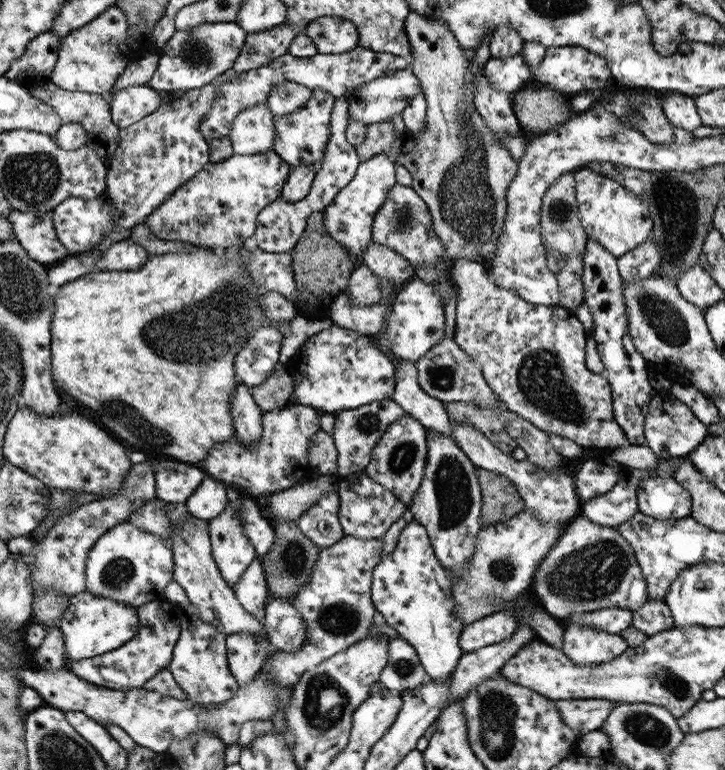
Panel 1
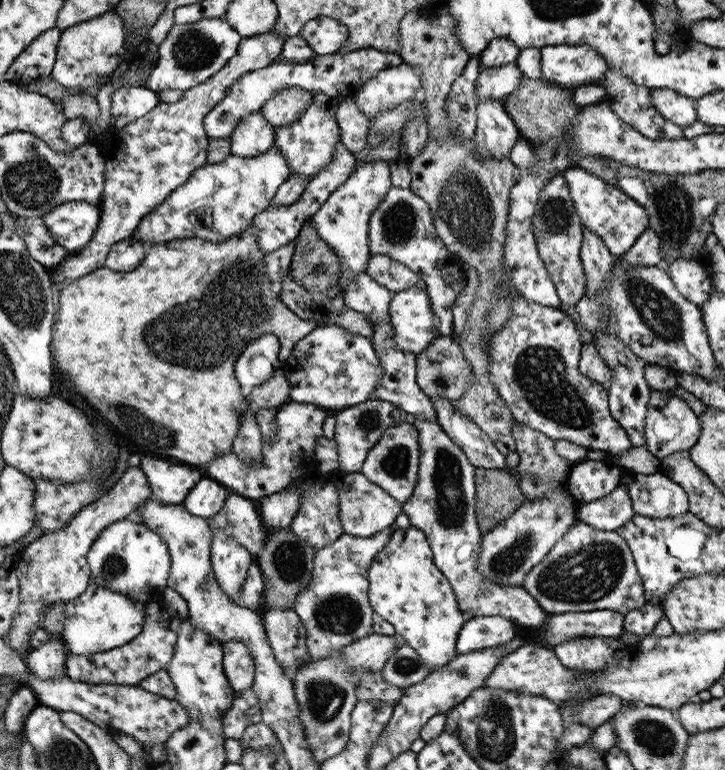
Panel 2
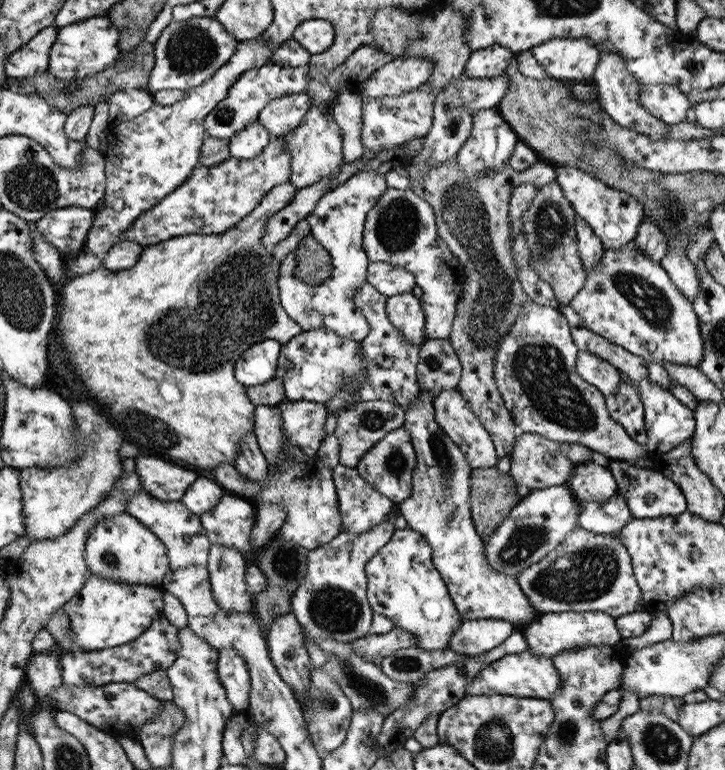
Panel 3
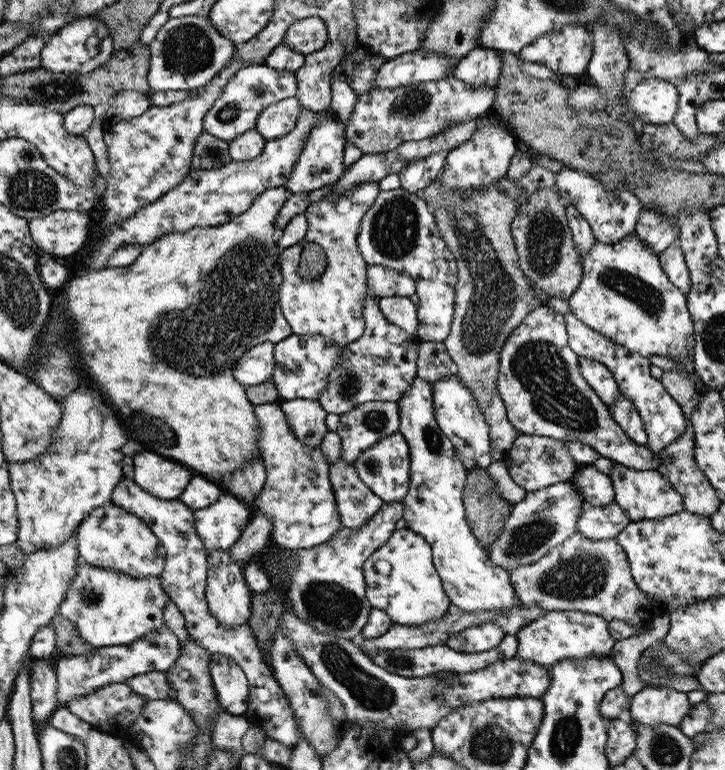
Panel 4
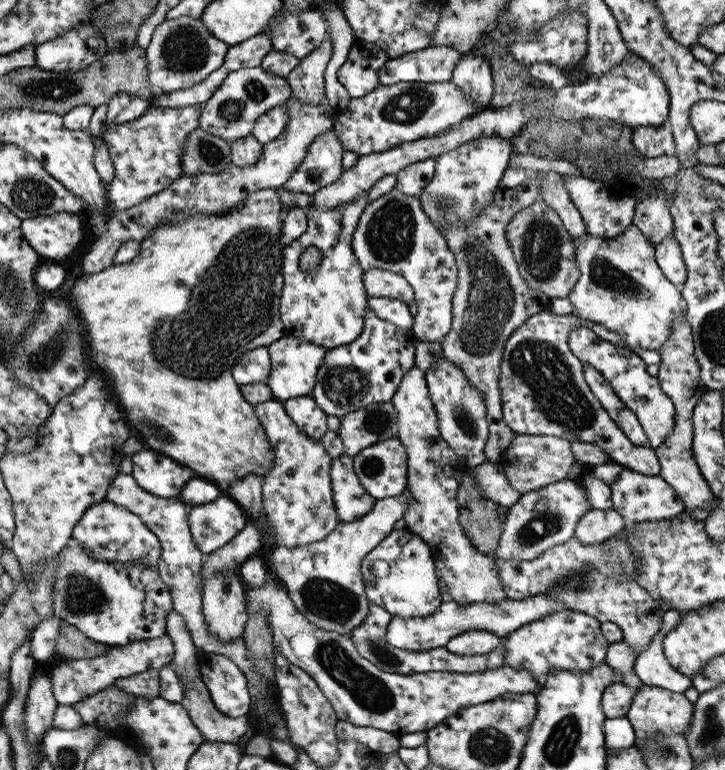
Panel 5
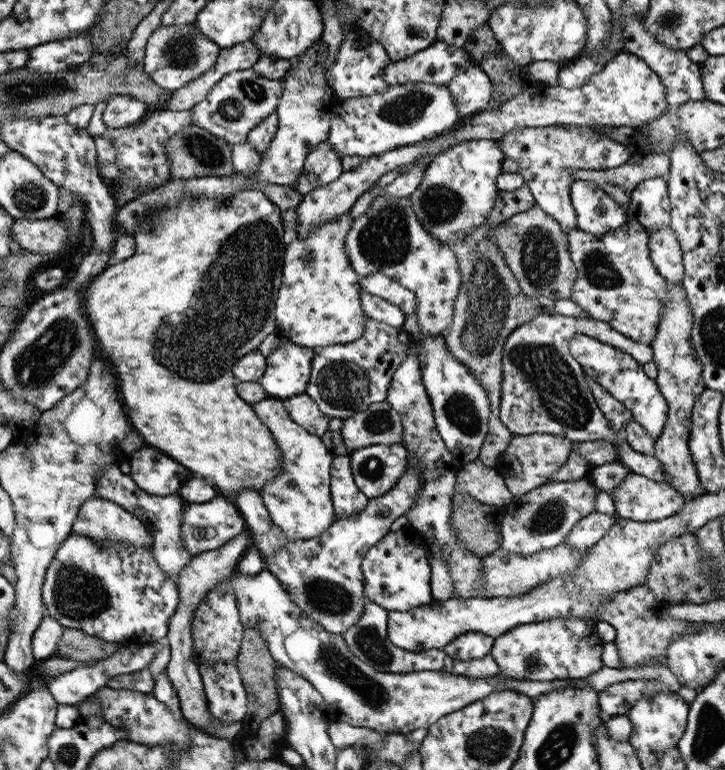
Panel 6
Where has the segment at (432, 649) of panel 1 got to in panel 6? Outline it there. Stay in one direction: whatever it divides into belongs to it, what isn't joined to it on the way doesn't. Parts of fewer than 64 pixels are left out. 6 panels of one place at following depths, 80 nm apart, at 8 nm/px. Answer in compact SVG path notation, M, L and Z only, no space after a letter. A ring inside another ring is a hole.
M411 527L390 531L386 542L378 541L362 561L365 591L372 602L386 611L408 612L434 602L432 593L432 566L429 565L428 547L424 539Z

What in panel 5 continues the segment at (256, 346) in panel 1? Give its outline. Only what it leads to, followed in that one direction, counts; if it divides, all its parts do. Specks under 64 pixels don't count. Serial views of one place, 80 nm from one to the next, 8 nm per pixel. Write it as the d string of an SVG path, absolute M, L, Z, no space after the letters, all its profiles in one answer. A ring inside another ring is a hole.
M262 346L244 354L233 368L233 378L240 385L266 383L270 372L272 372L272 359L268 347Z

